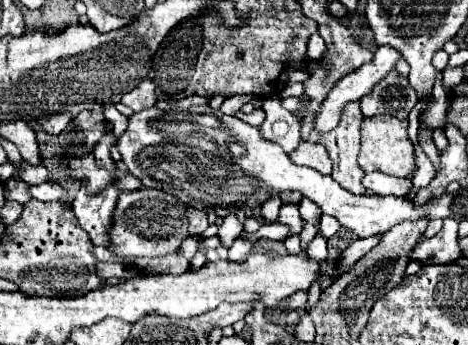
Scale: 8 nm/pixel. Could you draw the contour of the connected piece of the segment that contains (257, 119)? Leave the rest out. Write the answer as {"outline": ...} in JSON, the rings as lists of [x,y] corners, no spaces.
{"outline":[[[261,108],[253,110],[251,114],[243,114],[241,110],[237,110],[237,112],[235,112],[235,118],[243,120],[243,122],[247,122],[247,124],[251,124],[251,126],[261,126],[263,120],[265,120],[265,112],[263,112]]]}

